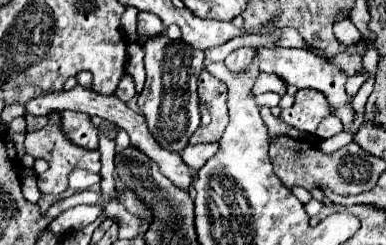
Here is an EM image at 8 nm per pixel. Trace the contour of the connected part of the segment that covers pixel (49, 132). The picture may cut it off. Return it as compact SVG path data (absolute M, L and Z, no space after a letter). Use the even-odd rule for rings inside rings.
M49 114L49 122L47 122L41 130L27 132L25 152L49 162L49 170L37 176L37 188L39 188L39 192L43 192L43 194L61 194L61 192L65 192L69 187L69 174L71 174L71 170L75 170L75 168L85 168L85 170L95 172L95 174L101 170L99 152L97 152L97 150L85 150L85 148L73 144L73 142L65 136L65 132L63 132L63 128L61 128L61 118L59 118L59 114Z

